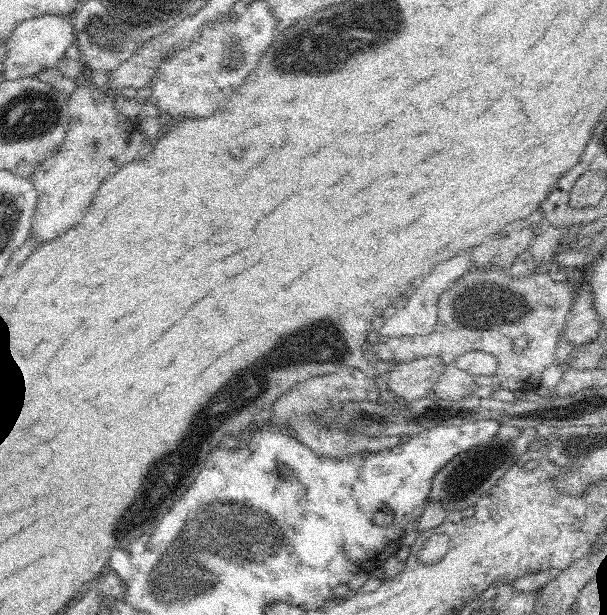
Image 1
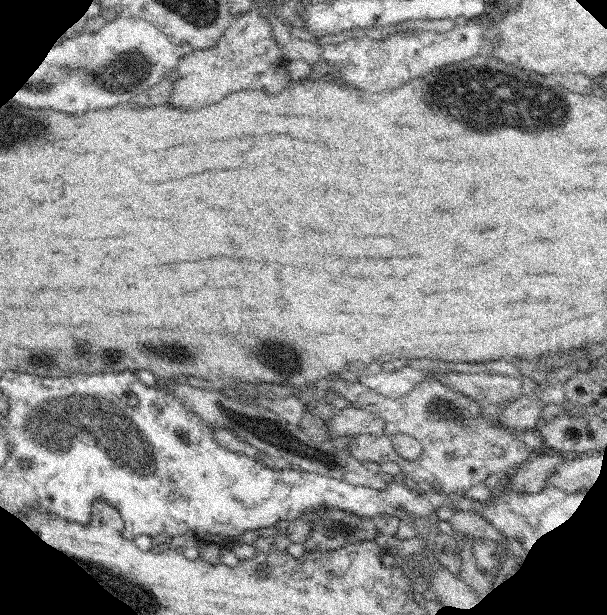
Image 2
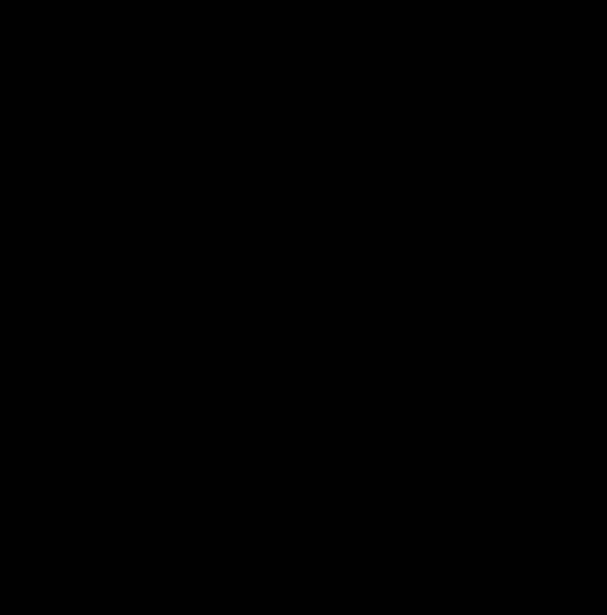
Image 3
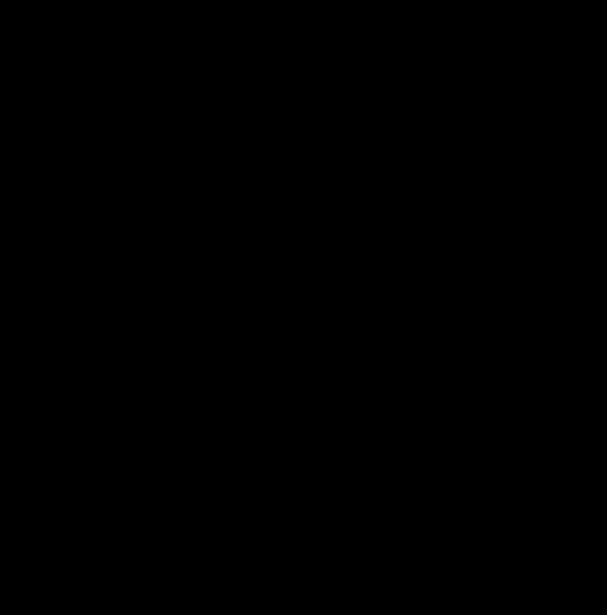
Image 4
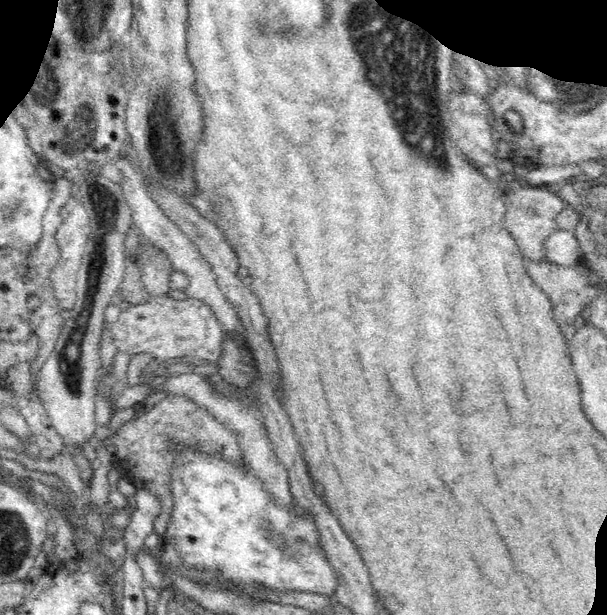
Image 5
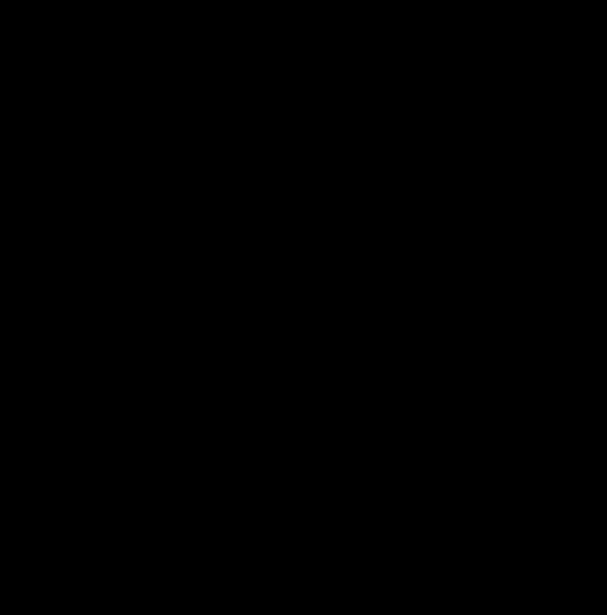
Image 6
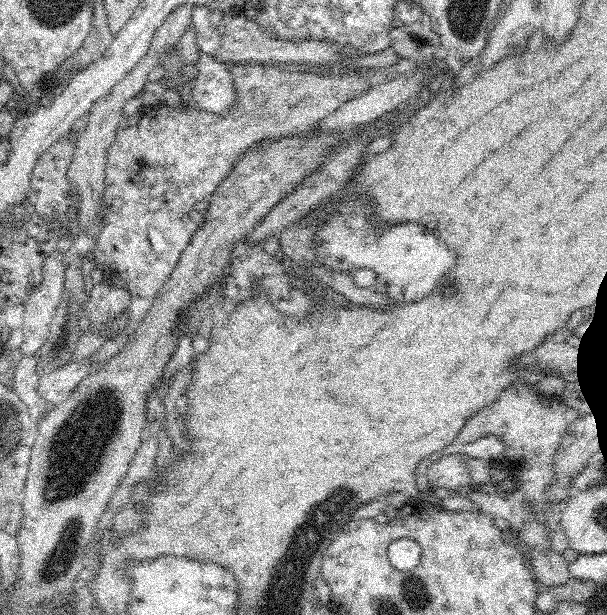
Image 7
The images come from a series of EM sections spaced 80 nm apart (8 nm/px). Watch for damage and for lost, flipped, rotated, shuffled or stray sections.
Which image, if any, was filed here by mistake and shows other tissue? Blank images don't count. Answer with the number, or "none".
none

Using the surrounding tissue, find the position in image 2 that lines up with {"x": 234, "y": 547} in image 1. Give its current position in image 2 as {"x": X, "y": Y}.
{"x": 106, "y": 447}

